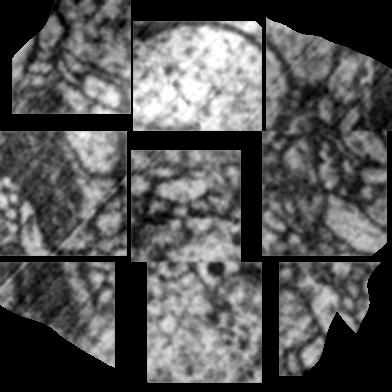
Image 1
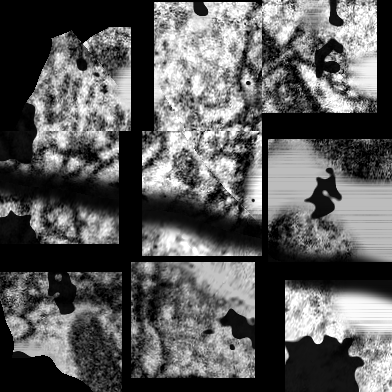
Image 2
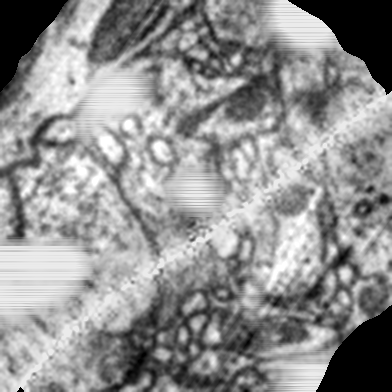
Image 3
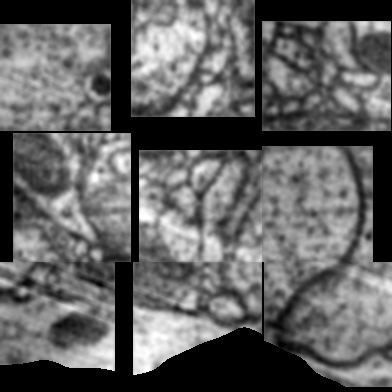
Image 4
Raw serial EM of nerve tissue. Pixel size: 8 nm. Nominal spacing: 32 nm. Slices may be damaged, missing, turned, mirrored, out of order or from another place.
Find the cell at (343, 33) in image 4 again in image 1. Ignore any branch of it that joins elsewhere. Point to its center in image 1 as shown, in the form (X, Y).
(369, 146)

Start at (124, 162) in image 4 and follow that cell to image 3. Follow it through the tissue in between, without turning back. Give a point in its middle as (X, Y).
(241, 164)

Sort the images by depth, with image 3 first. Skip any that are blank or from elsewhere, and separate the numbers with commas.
3, 2, 1, 4

